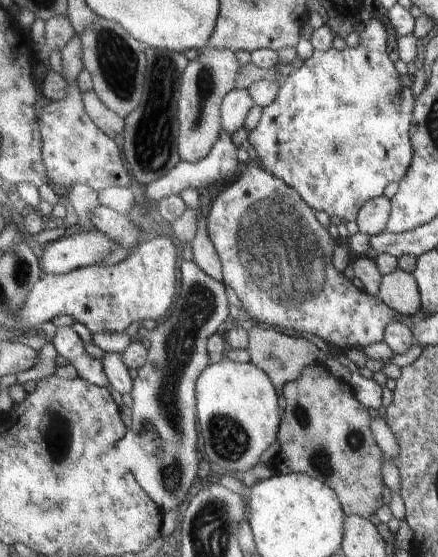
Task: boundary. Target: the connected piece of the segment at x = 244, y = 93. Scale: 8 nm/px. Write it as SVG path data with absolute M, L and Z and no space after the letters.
M235 89L230 92L221 109L225 132L229 131L234 135L238 130L244 129L255 105L256 100L247 89Z

